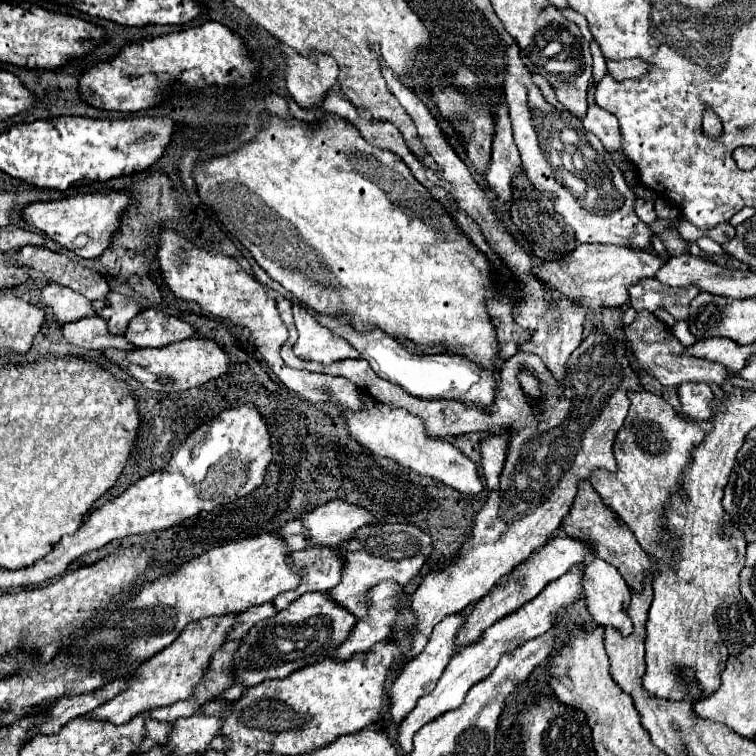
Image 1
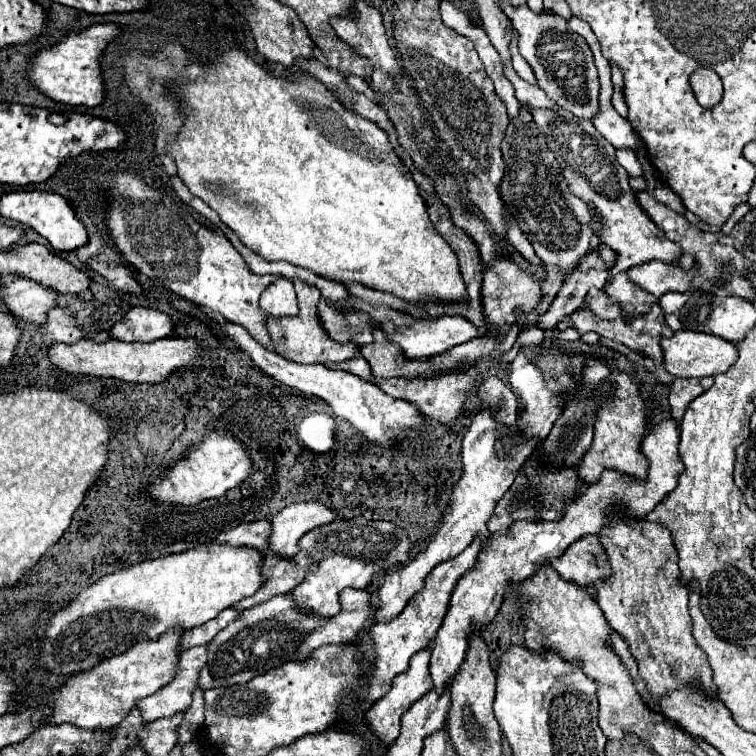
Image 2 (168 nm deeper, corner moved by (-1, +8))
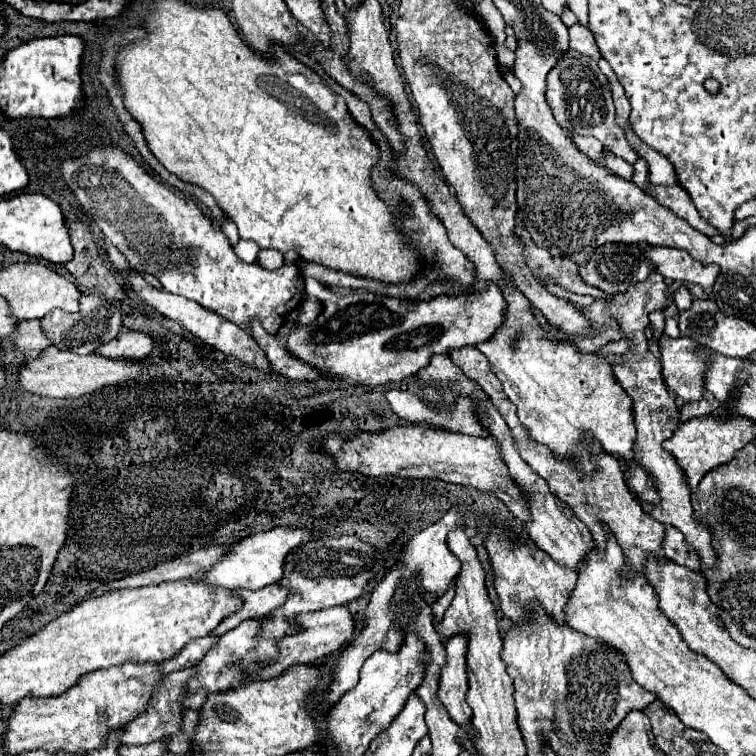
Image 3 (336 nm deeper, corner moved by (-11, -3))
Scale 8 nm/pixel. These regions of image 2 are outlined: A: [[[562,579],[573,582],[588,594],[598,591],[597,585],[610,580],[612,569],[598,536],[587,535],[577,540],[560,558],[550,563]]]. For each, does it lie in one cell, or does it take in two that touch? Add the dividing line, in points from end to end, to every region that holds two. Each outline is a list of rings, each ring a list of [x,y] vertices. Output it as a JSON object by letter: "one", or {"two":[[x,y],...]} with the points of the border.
{"A":"one"}

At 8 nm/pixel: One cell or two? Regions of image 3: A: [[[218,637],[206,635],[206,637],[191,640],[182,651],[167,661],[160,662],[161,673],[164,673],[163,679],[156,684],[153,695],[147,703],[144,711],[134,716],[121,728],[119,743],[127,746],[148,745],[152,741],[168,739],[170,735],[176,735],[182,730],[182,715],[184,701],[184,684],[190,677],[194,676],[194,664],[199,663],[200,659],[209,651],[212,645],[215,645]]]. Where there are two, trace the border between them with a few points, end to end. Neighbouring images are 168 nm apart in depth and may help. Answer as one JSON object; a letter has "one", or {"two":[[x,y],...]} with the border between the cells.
{"A":{"two":[[193,668],[175,669],[164,675]]}}

